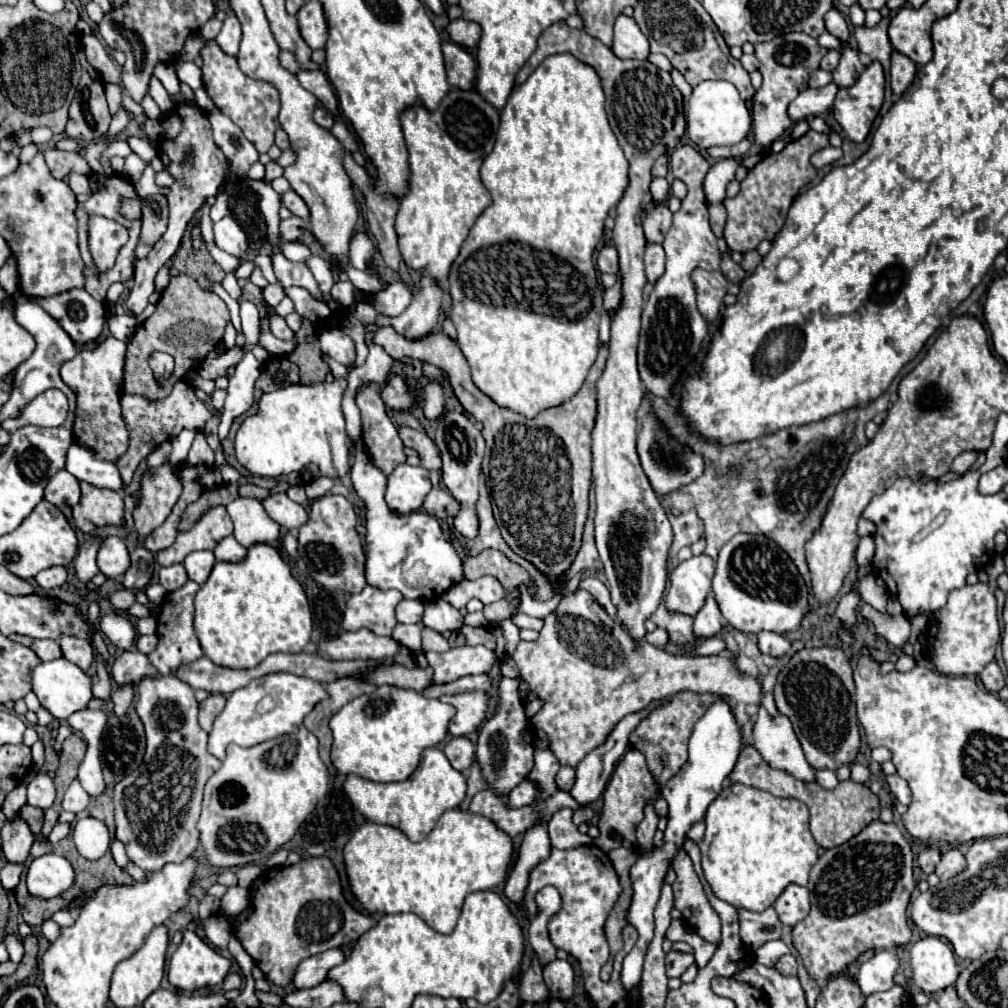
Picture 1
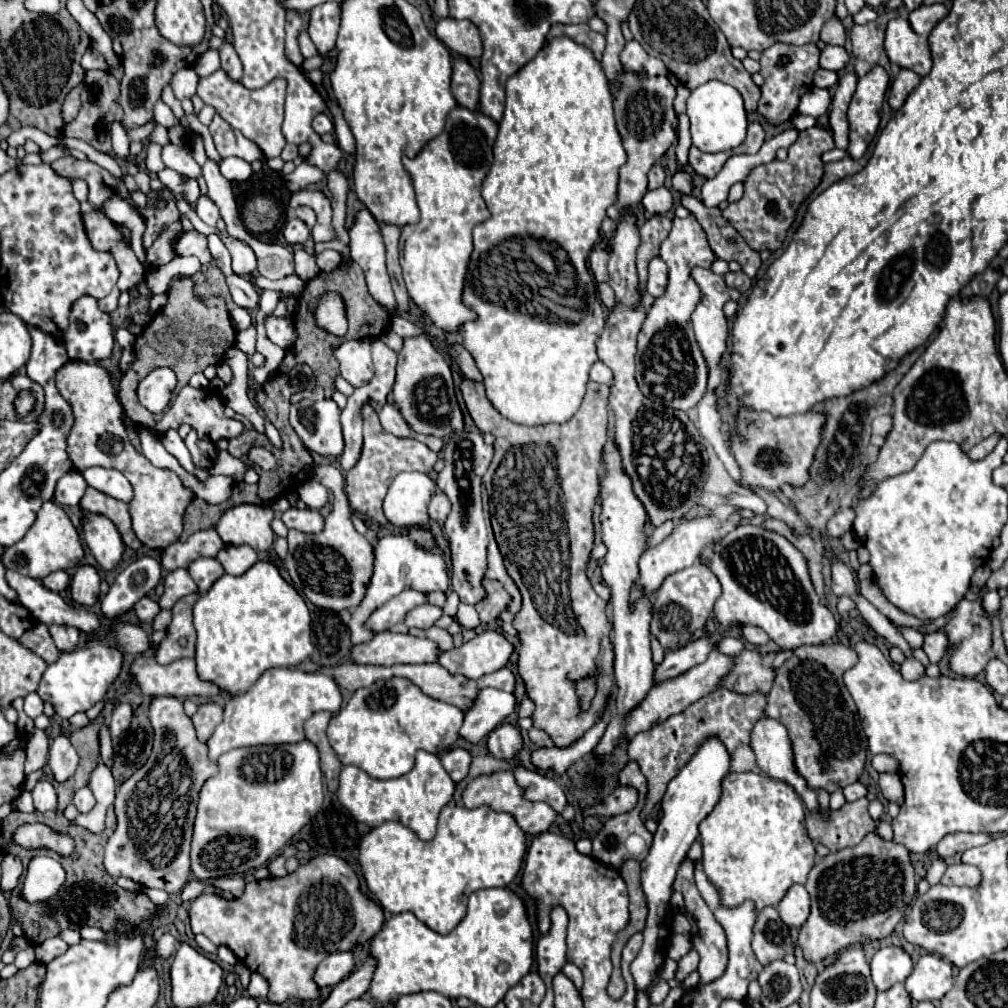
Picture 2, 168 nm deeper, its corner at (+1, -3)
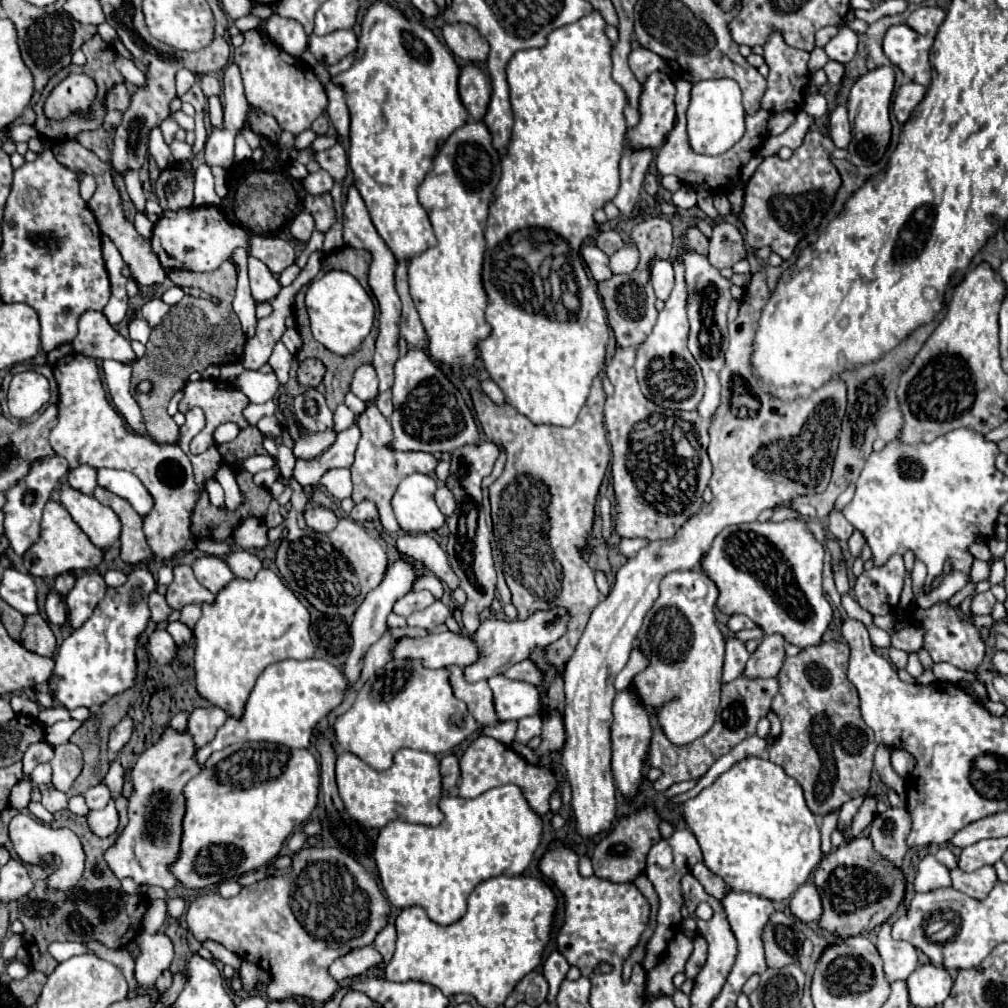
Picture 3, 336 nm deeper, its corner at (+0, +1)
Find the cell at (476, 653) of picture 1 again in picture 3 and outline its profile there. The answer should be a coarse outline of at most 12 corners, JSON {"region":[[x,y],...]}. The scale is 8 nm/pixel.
{"region":[[569,611],[483,621],[469,683],[501,675],[565,633]]}

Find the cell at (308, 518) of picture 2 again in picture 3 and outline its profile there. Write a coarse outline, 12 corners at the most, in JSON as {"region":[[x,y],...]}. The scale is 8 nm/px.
{"region":[[309,507],[305,521],[311,529],[329,533],[337,515],[327,507]]}

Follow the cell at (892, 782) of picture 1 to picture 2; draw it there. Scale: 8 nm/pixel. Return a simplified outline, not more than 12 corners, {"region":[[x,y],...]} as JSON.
{"region":[[880,775],[882,795],[904,803],[904,787],[900,775]]}

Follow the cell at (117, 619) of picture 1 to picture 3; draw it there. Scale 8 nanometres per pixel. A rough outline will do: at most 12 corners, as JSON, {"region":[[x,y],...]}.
{"region":[[157,629],[147,643],[159,665],[177,659],[177,645],[167,631]]}

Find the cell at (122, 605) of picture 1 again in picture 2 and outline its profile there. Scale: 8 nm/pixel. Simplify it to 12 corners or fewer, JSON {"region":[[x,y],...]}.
{"region":[[150,597],[134,605],[140,621],[152,621],[160,611],[158,603]]}

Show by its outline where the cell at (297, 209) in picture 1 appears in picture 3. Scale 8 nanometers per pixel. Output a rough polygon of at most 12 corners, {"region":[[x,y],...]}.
{"region":[[331,193],[307,195],[305,209],[315,227],[327,233],[335,223]]}

